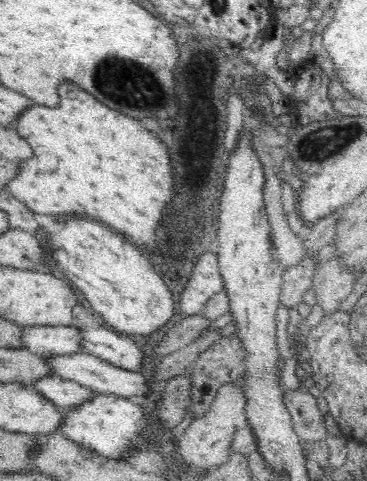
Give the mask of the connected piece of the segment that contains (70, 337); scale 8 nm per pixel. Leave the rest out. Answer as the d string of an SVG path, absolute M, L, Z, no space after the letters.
M29 325L22 327L21 345L31 353L69 355L81 353L81 338L75 326Z

